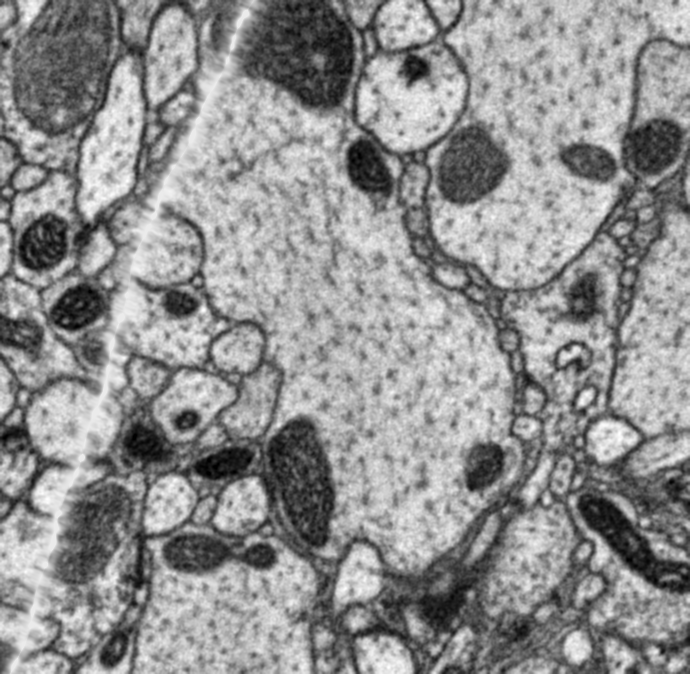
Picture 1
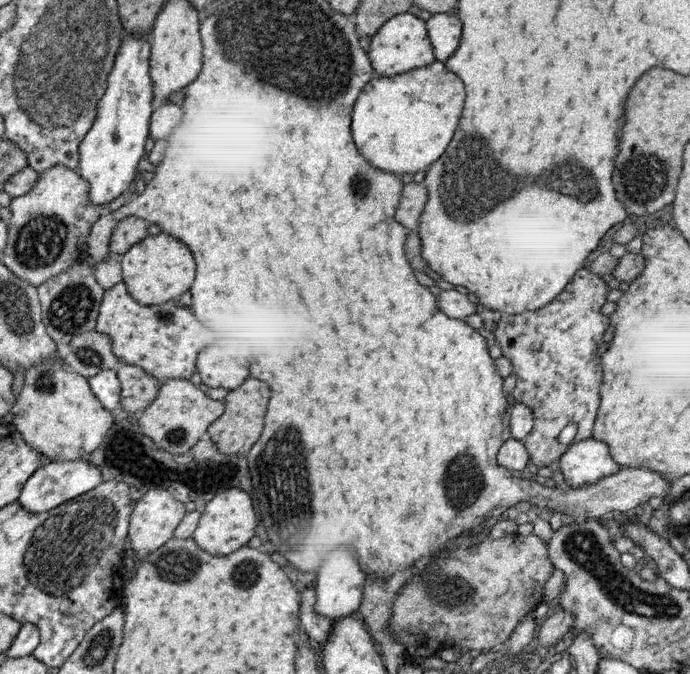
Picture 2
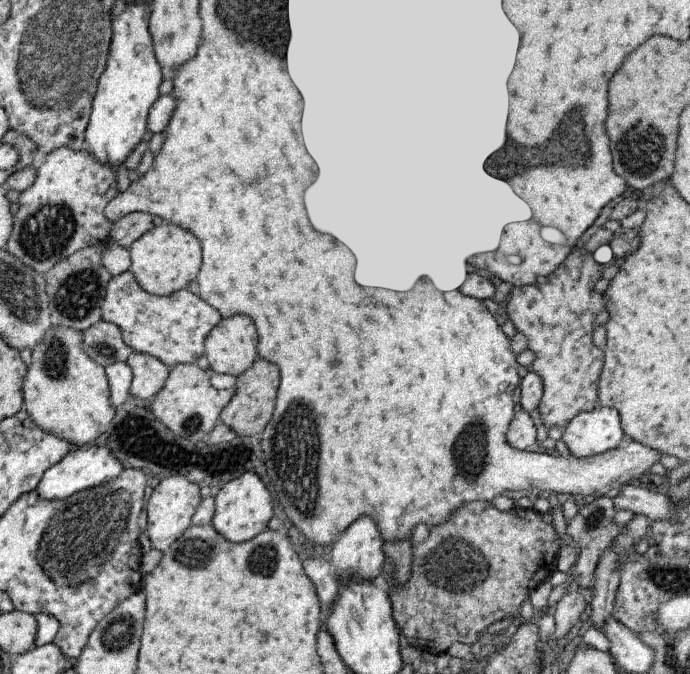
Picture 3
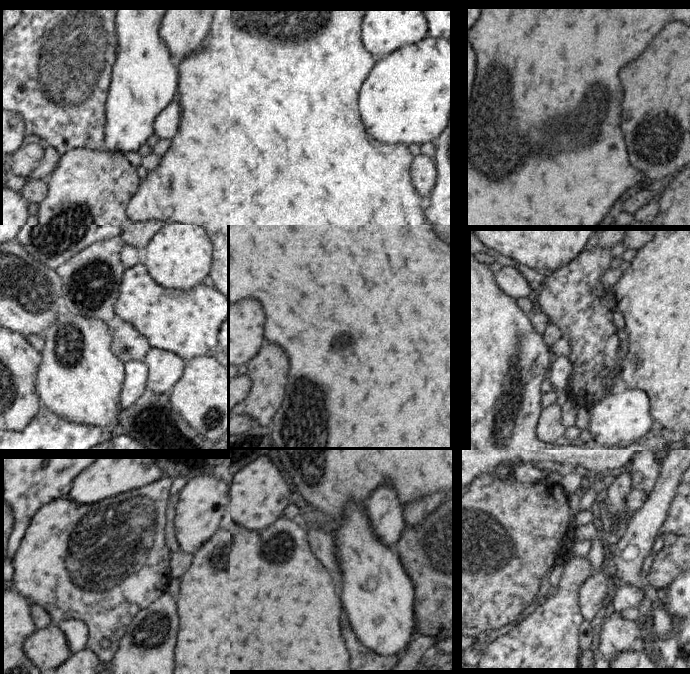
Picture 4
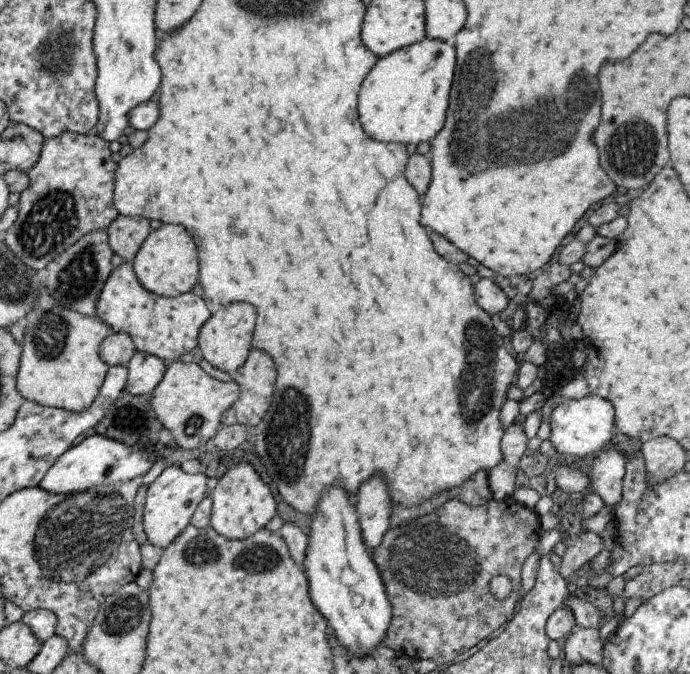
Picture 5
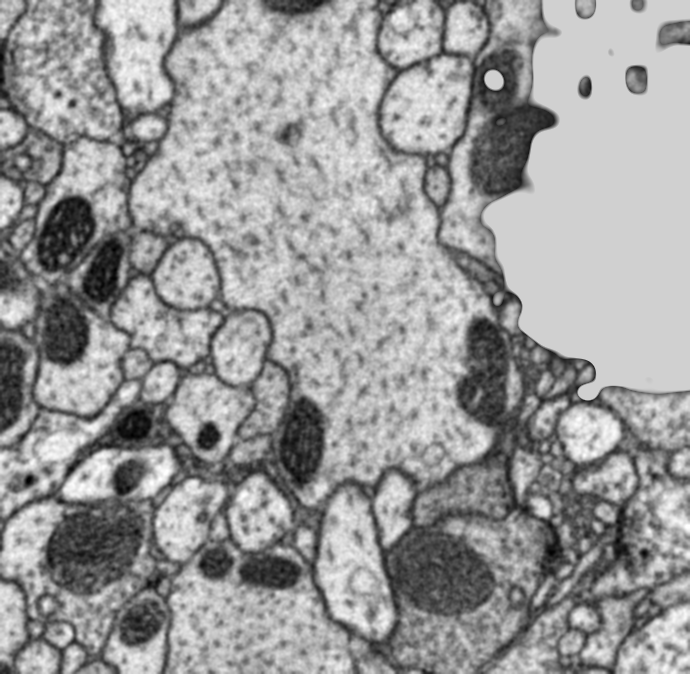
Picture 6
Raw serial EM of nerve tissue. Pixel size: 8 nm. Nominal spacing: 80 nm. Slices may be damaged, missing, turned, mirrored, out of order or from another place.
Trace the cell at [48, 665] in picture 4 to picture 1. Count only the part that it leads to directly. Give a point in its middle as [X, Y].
[11, 626]

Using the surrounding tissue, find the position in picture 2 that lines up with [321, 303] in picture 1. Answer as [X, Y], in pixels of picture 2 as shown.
[312, 324]

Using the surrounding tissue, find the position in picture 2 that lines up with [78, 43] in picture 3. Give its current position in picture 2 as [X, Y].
[79, 51]

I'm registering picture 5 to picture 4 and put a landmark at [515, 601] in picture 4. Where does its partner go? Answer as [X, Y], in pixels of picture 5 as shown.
[485, 622]

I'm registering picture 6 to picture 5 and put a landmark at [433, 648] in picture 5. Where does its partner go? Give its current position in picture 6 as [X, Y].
[450, 662]

